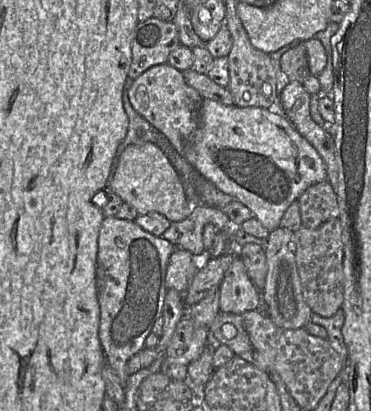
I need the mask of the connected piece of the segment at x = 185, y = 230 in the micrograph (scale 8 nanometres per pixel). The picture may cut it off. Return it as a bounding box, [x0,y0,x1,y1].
[162,203,231,255]

